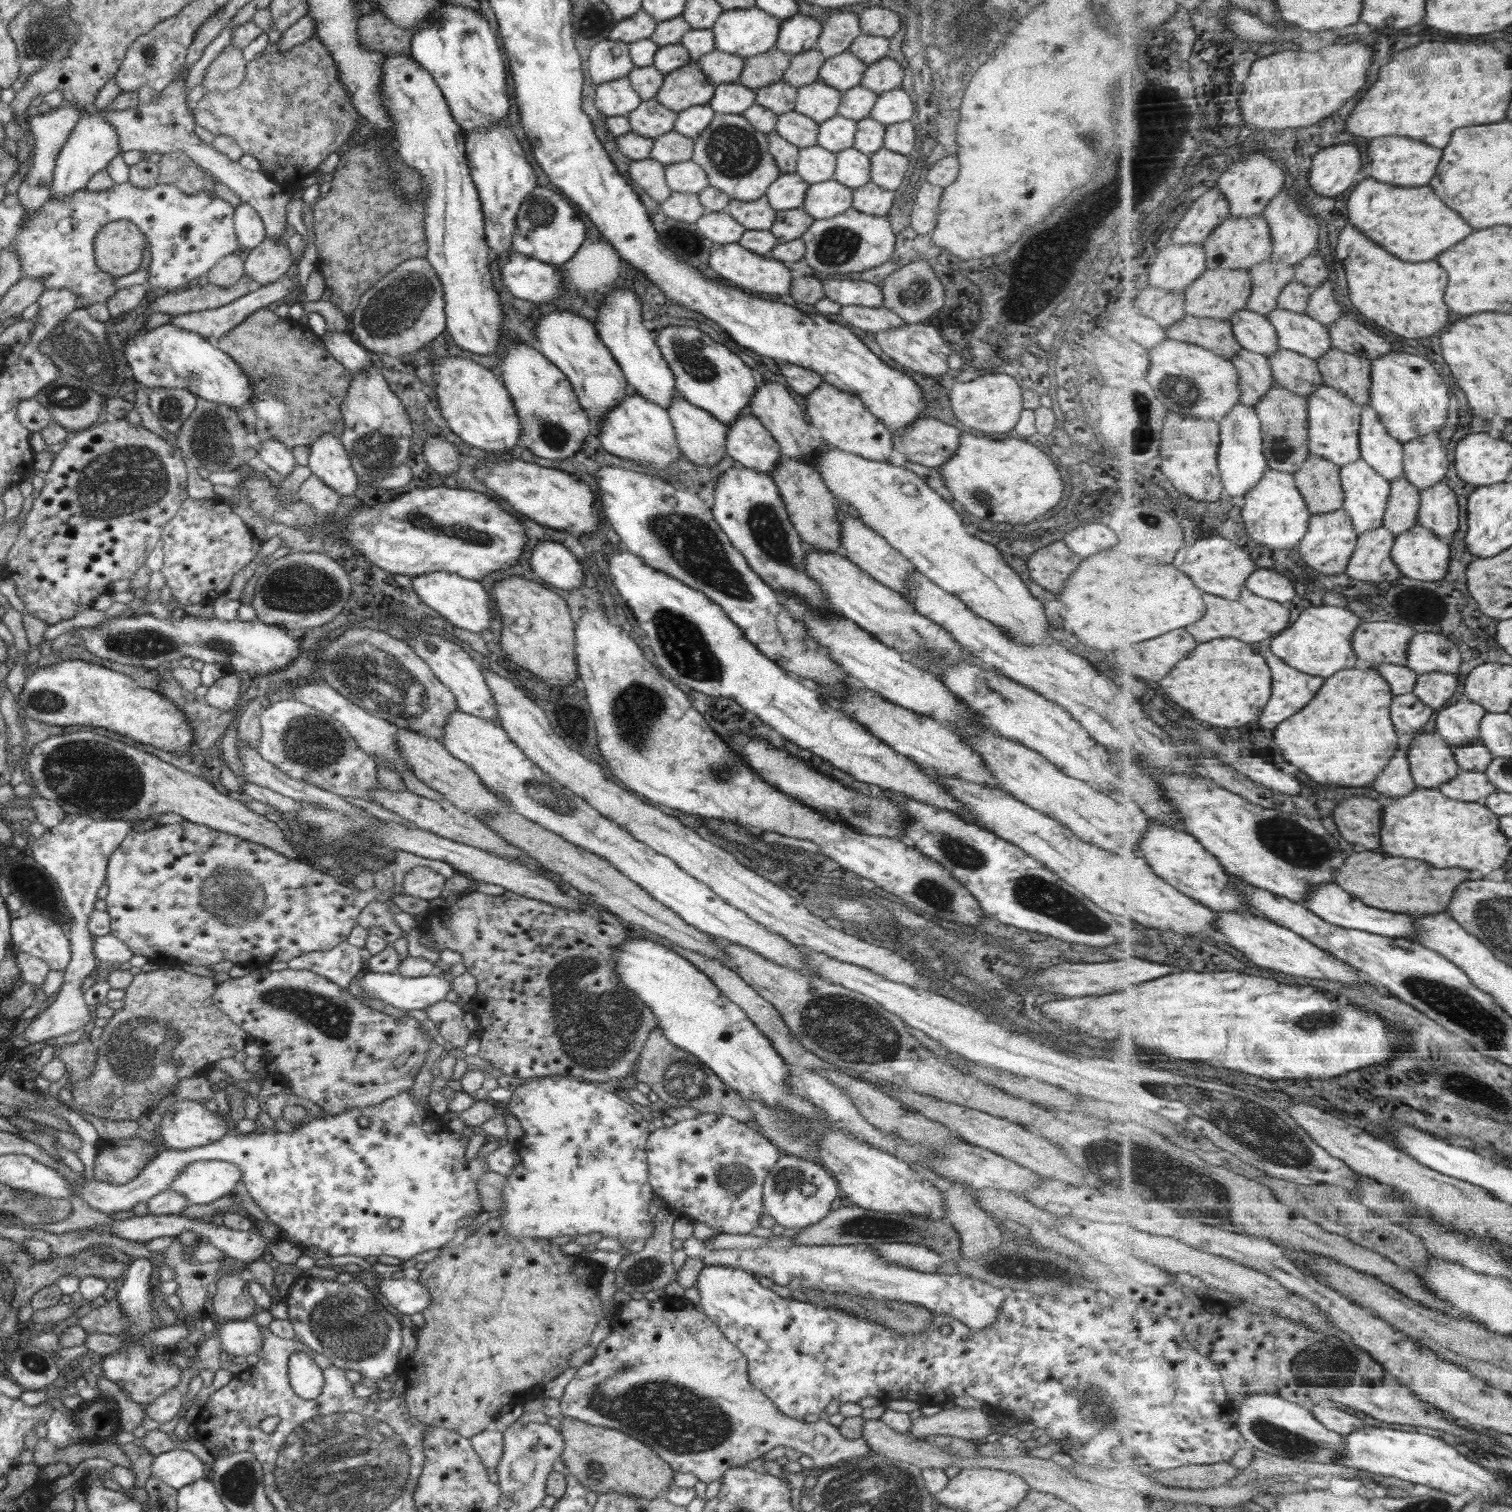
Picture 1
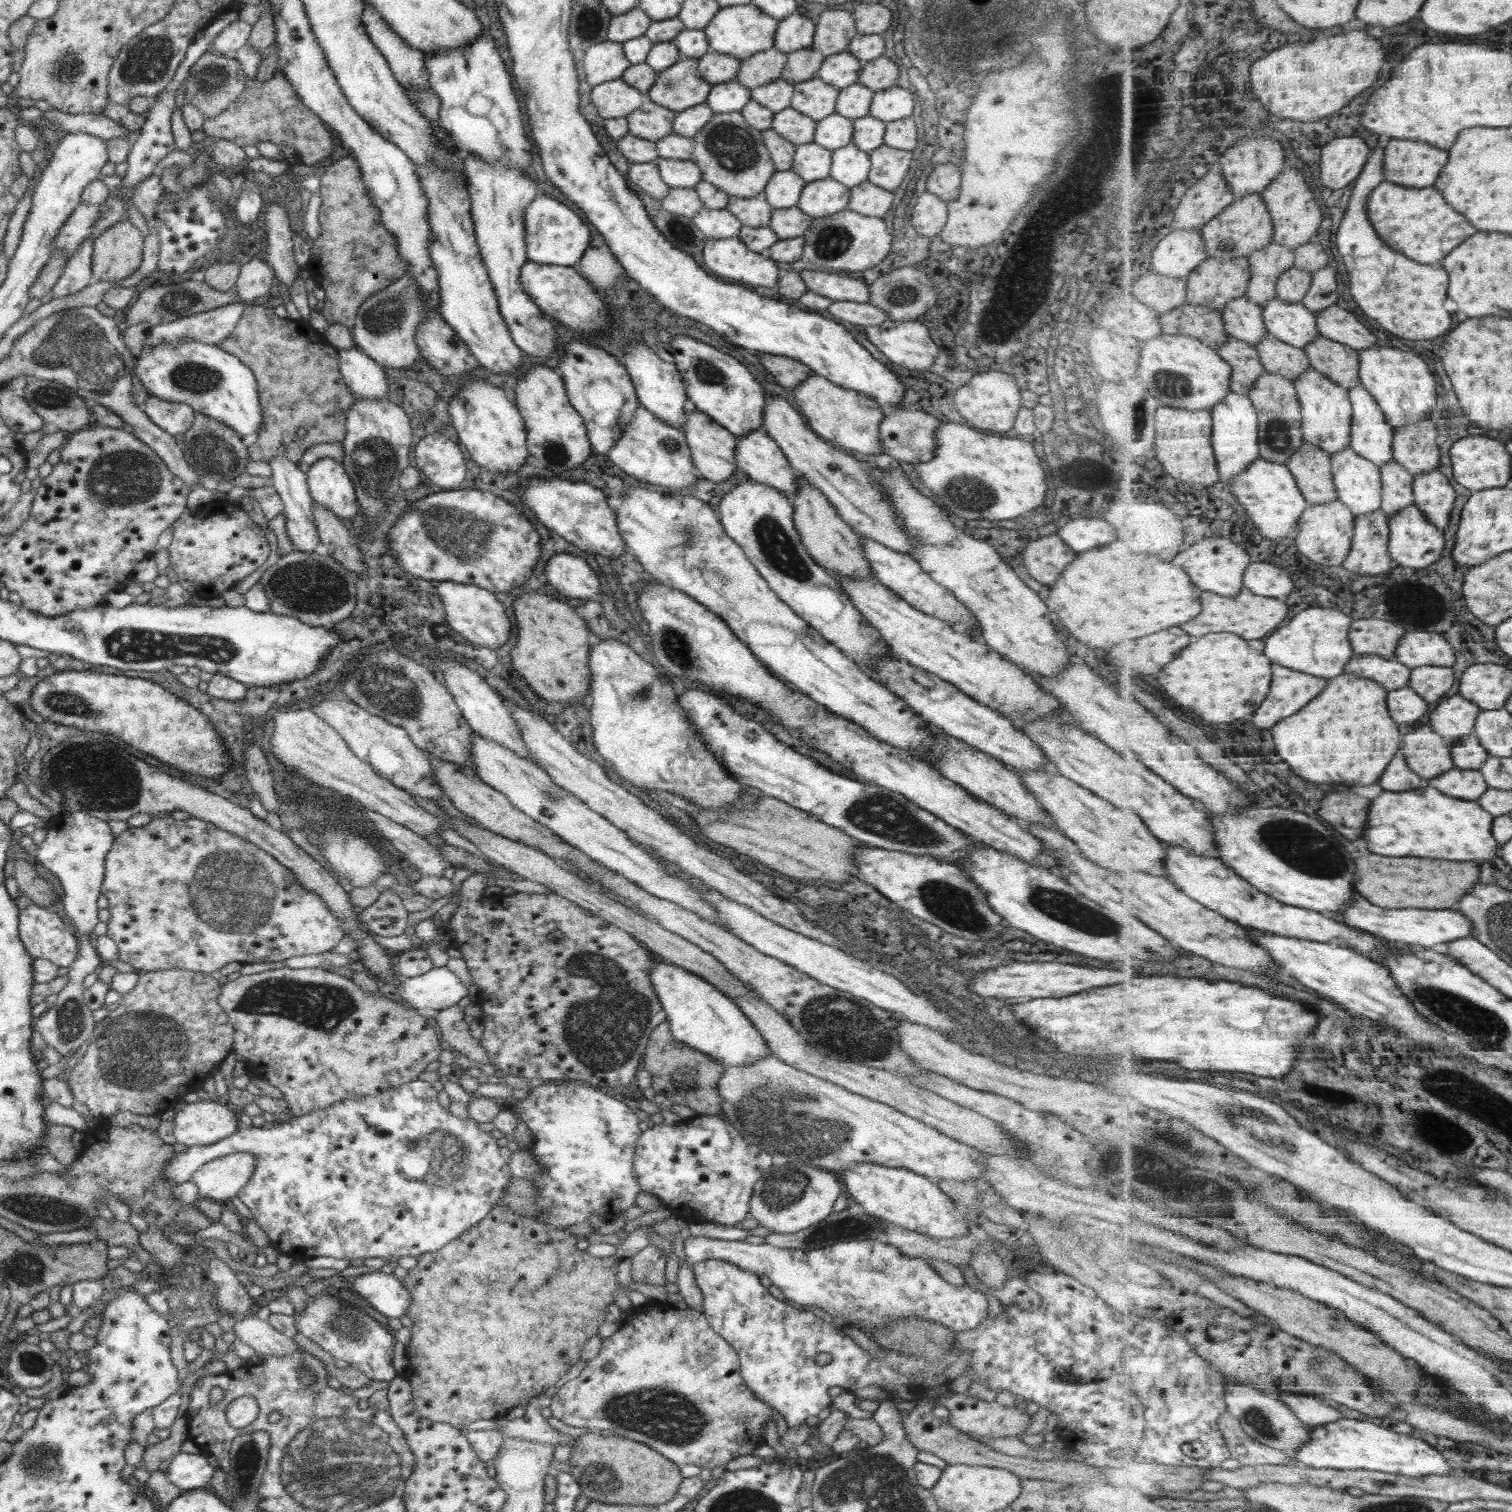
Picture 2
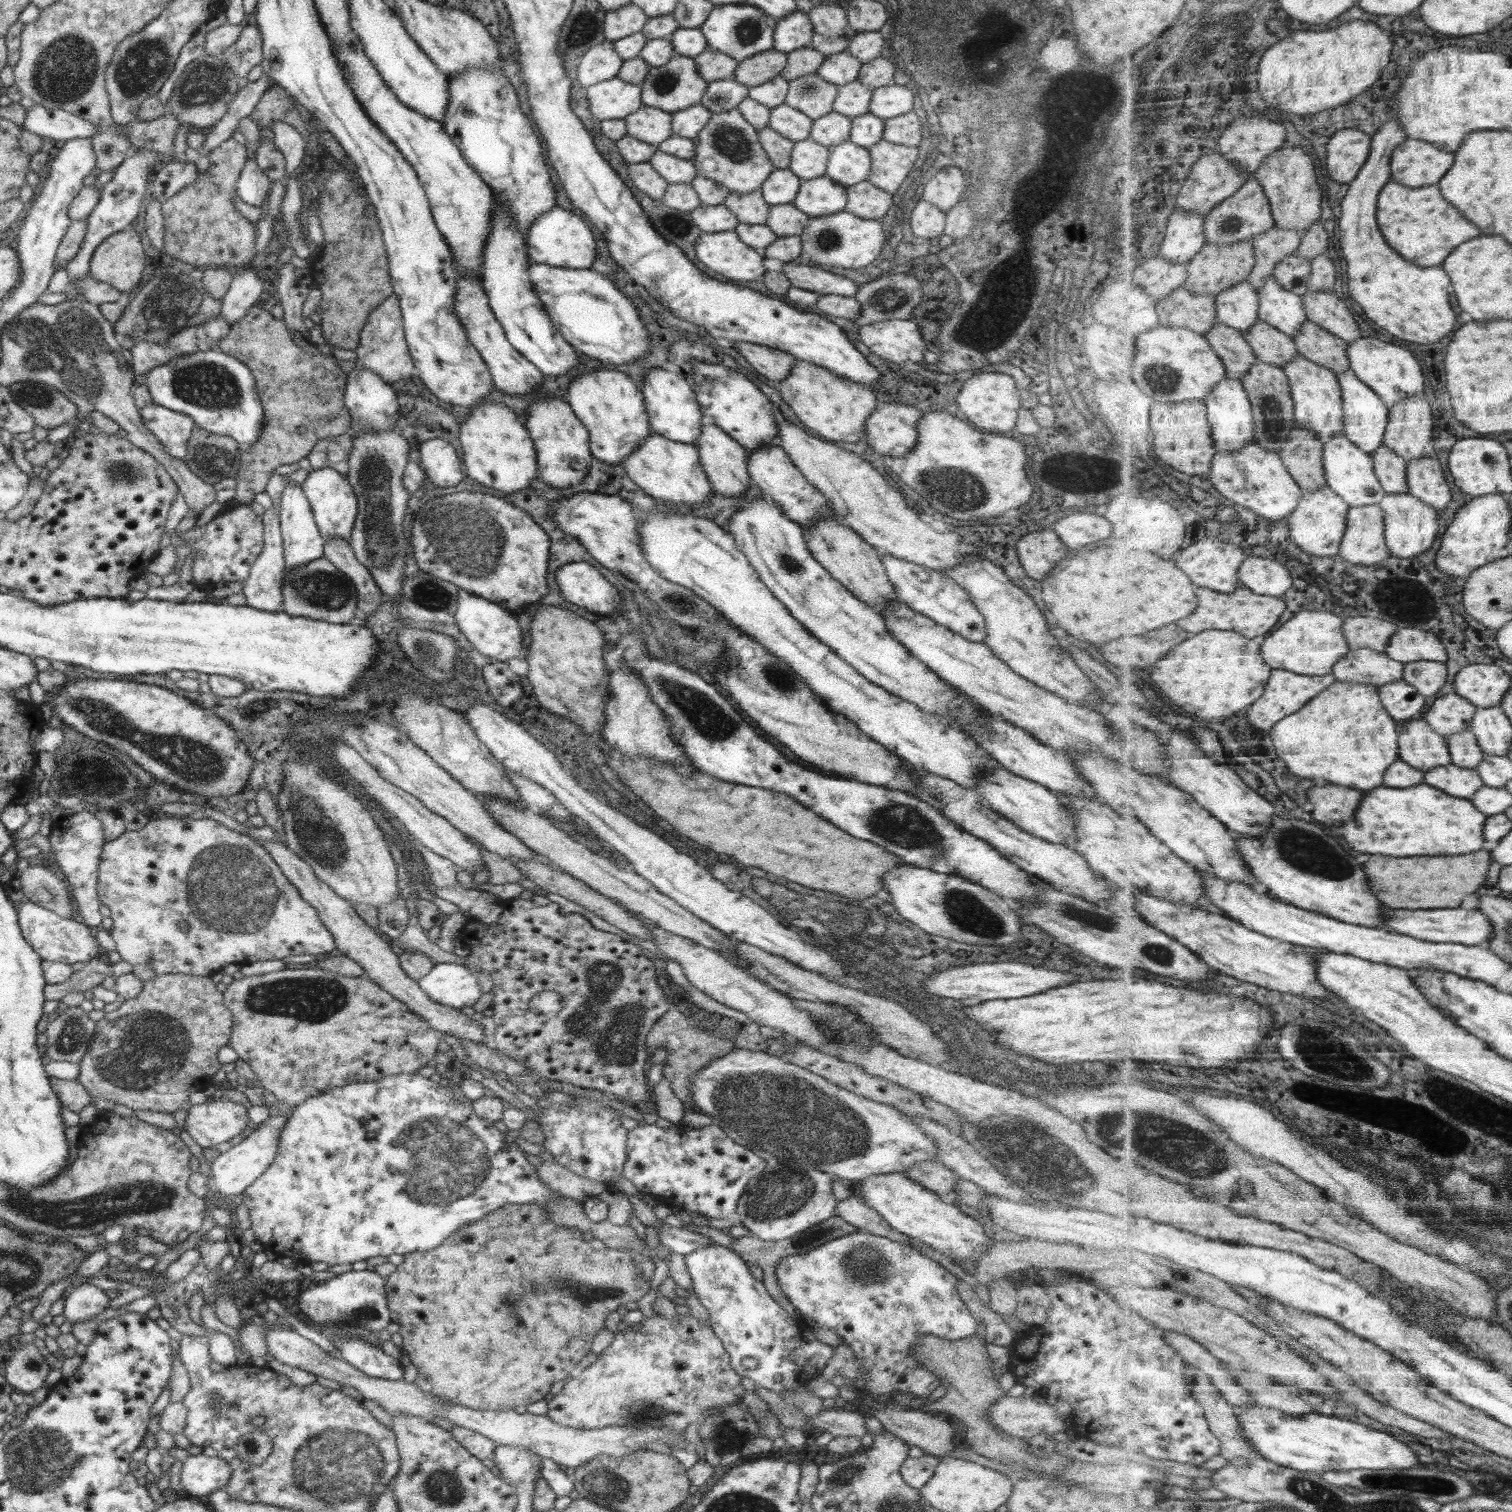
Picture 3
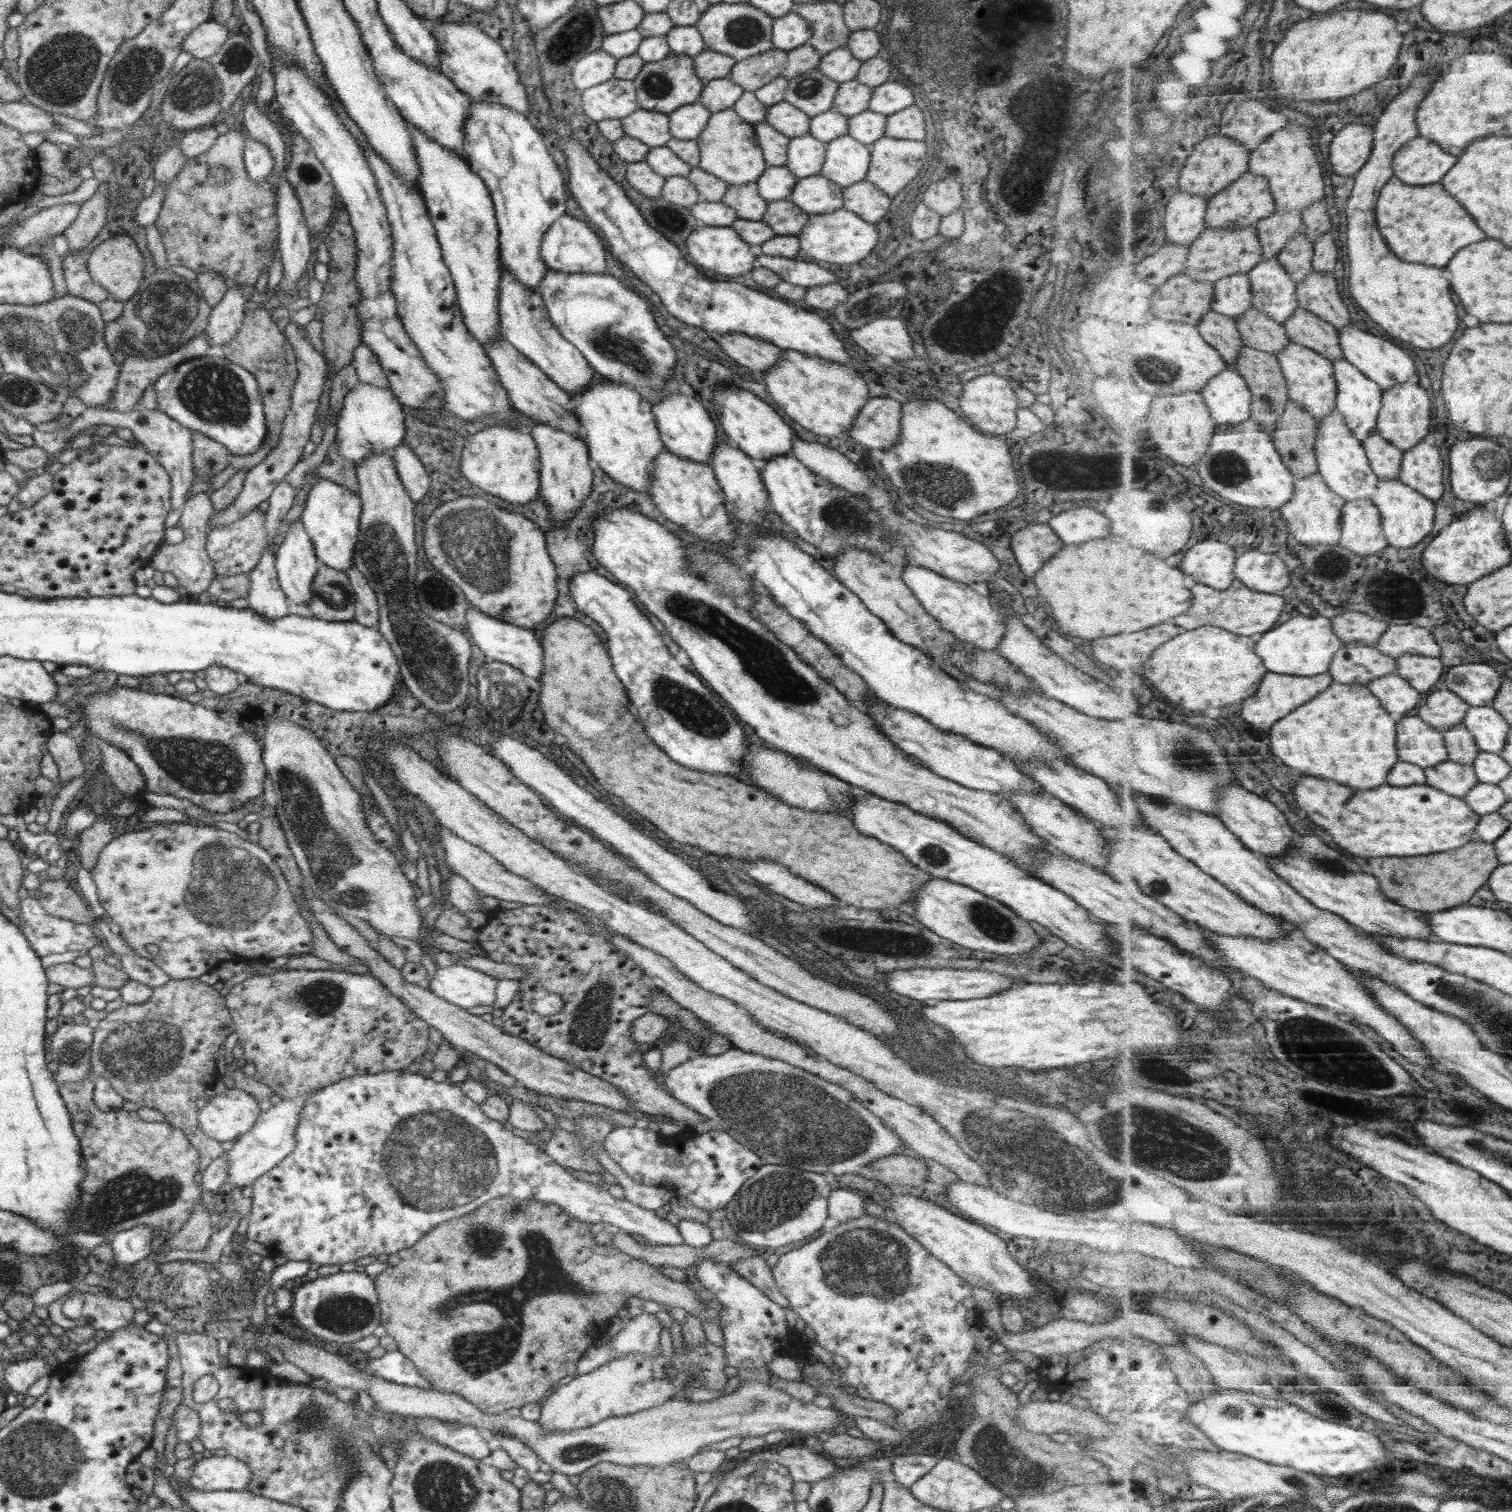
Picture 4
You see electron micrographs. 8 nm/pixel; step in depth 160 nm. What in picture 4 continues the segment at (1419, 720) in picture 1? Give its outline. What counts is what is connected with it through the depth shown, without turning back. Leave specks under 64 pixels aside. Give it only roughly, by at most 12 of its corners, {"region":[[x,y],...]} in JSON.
{"region":[[1397,673],[1368,685],[1399,721],[1422,698],[1411,681]]}

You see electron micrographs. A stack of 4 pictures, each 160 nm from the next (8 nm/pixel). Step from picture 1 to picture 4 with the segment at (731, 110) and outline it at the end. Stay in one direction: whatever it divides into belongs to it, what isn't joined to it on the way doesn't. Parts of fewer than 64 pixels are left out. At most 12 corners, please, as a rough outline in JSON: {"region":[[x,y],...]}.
{"region":[[729,78],[705,82],[697,102],[711,113],[732,109],[744,89]]}

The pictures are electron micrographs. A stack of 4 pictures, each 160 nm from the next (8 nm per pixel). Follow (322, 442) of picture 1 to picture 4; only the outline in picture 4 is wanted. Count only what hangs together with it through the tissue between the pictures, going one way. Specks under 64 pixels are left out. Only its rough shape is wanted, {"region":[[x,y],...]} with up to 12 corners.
{"region":[[317,478],[300,519],[319,563],[345,573],[360,497]]}

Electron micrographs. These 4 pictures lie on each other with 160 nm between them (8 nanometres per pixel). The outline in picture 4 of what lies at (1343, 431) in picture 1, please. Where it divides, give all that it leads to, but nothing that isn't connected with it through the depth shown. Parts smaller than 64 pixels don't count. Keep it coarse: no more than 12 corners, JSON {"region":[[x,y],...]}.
{"region":[[1294,341],[1276,355],[1292,401],[1320,421],[1338,409],[1335,361]]}

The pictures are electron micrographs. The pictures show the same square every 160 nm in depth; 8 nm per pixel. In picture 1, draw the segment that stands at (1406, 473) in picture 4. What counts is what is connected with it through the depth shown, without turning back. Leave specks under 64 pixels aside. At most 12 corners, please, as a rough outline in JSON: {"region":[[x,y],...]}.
{"region":[[1446,481],[1421,491],[1420,523],[1447,541],[1460,528]]}

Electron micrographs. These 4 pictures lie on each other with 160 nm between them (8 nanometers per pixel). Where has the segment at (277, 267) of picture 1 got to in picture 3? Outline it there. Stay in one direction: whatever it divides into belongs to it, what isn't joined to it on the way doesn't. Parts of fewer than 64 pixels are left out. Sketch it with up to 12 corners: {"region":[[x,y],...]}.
{"region":[[252,267],[234,271],[219,316],[236,324],[263,290]]}

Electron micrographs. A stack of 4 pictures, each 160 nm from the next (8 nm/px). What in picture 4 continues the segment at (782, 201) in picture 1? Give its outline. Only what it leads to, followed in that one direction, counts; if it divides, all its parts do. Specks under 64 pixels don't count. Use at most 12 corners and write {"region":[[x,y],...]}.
{"region":[[770,166],[757,178],[768,203],[787,200],[798,177]]}

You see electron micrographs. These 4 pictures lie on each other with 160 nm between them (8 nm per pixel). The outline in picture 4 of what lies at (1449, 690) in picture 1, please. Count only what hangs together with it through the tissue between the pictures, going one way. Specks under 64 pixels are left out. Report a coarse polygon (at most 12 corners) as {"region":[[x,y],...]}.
{"region":[[1398,657],[1397,674],[1429,693],[1444,674],[1440,657]]}

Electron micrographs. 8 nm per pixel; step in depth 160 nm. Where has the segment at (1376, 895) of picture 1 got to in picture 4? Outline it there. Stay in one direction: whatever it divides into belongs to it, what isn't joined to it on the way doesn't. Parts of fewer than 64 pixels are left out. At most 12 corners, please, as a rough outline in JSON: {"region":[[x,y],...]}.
{"region":[[1497,846],[1372,860],[1398,904],[1444,912],[1500,866]]}

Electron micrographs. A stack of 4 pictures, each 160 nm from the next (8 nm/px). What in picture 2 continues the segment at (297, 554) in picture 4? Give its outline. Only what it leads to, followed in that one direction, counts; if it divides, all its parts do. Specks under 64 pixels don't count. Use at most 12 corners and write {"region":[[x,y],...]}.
{"region":[[285,456],[268,463],[286,532],[302,553],[320,544],[307,473]]}

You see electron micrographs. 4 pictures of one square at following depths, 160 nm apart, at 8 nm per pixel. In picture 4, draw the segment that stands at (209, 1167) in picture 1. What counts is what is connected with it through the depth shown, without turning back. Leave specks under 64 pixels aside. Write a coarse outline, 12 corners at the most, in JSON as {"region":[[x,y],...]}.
{"region":[[309,1094],[261,1112],[225,1152],[228,1177],[243,1188],[296,1148]]}

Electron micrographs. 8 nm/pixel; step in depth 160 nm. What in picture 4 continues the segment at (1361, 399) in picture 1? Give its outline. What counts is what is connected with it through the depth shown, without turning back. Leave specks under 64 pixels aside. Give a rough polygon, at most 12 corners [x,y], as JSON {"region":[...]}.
{"region":[[1300,307],[1285,326],[1292,341],[1333,361],[1345,358],[1339,328]]}

